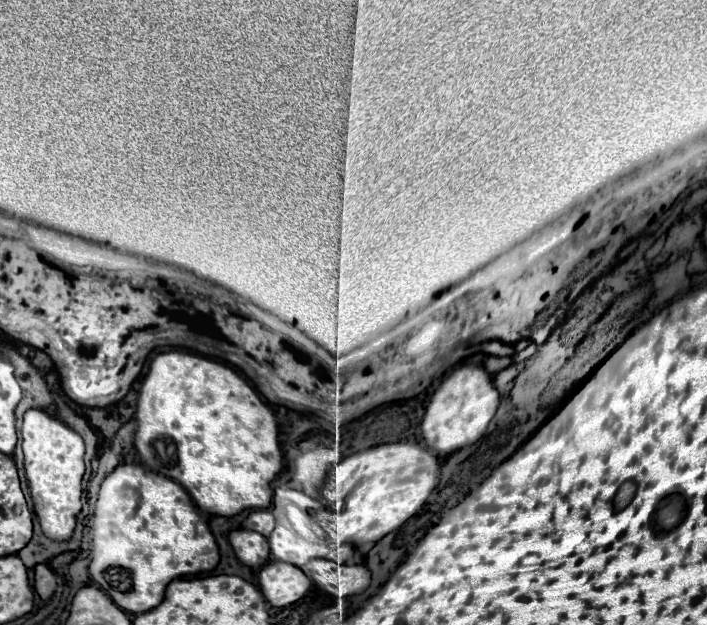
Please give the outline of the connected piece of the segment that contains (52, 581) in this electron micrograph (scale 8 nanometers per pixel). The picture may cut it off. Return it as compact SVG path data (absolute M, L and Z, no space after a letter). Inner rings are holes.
M34 569L34 573L34 591L42 601L48 601L56 591L56 577L50 573L50 569Z

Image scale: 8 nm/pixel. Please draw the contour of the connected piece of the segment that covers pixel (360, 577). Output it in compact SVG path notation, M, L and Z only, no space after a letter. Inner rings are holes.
M326 565L324 573L328 575L334 569L334 593L328 593L332 597L350 597L350 595L358 595L362 591L368 589L370 585L370 571L364 565Z

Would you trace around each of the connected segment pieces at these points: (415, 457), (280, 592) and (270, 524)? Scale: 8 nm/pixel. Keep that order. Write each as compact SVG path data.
M406 441L378 445L378 447L358 451L354 455L346 457L344 461L340 461L336 467L332 467L328 471L328 477L326 477L324 485L320 487L324 505L342 519L342 525L332 525L332 529L336 533L334 541L336 543L352 543L352 545L380 541L384 535L388 535L390 531L396 531L412 515L416 515L416 511L426 503L432 489L438 485L438 477L440 477L438 457L434 457L430 451L426 451L418 445L406 443Z
M270 561L258 575L260 589L272 607L288 607L302 599L310 589L310 579L296 567L284 561Z
M252 511L246 521L244 521L246 529L254 529L256 533L262 533L264 537L268 537L274 529L274 515L270 511Z

